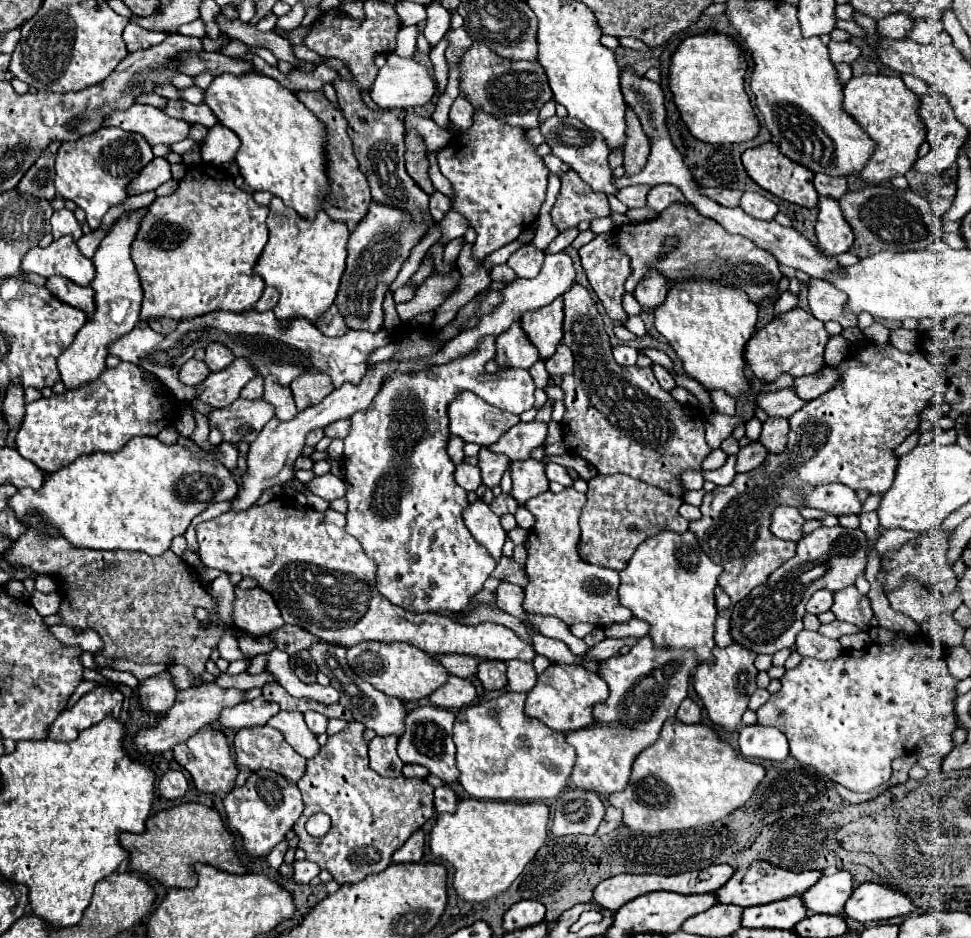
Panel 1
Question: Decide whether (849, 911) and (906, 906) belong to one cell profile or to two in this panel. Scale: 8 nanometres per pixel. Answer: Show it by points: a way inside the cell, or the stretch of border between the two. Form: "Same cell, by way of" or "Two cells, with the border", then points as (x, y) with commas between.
Same cell, by way of (877, 908)

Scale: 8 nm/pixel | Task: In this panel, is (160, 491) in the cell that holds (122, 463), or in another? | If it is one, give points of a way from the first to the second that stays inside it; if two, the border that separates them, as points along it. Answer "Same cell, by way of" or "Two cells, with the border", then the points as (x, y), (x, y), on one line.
Same cell, by way of (142, 476)

